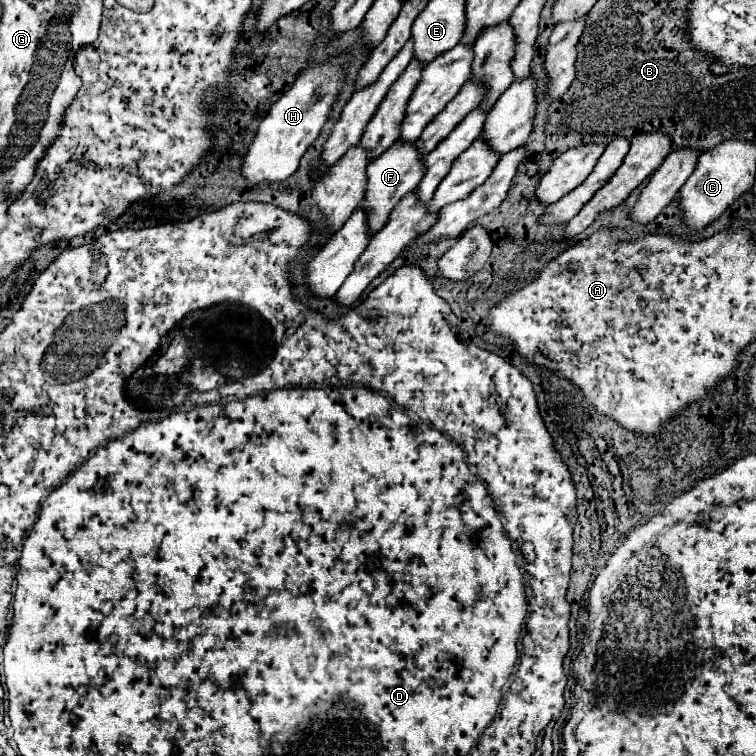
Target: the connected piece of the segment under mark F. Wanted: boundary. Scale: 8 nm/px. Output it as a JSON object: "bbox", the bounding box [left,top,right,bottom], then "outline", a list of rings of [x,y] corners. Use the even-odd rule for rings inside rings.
{"bbox":[360,144,424,236],"outline":[[[394,144],[392,150],[388,150],[388,154],[382,154],[380,158],[376,158],[376,162],[368,164],[368,182],[366,182],[366,190],[364,190],[364,202],[360,208],[364,208],[366,214],[366,226],[370,236],[374,236],[378,230],[384,228],[384,224],[390,218],[392,208],[408,194],[412,192],[420,178],[424,174],[424,166],[422,166],[422,156],[416,154],[416,146],[414,144]]]}

